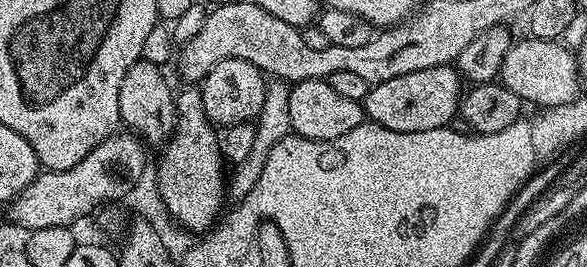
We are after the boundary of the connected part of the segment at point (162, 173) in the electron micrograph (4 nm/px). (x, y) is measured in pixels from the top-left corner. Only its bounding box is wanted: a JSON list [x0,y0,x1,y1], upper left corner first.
[156,92,226,234]

